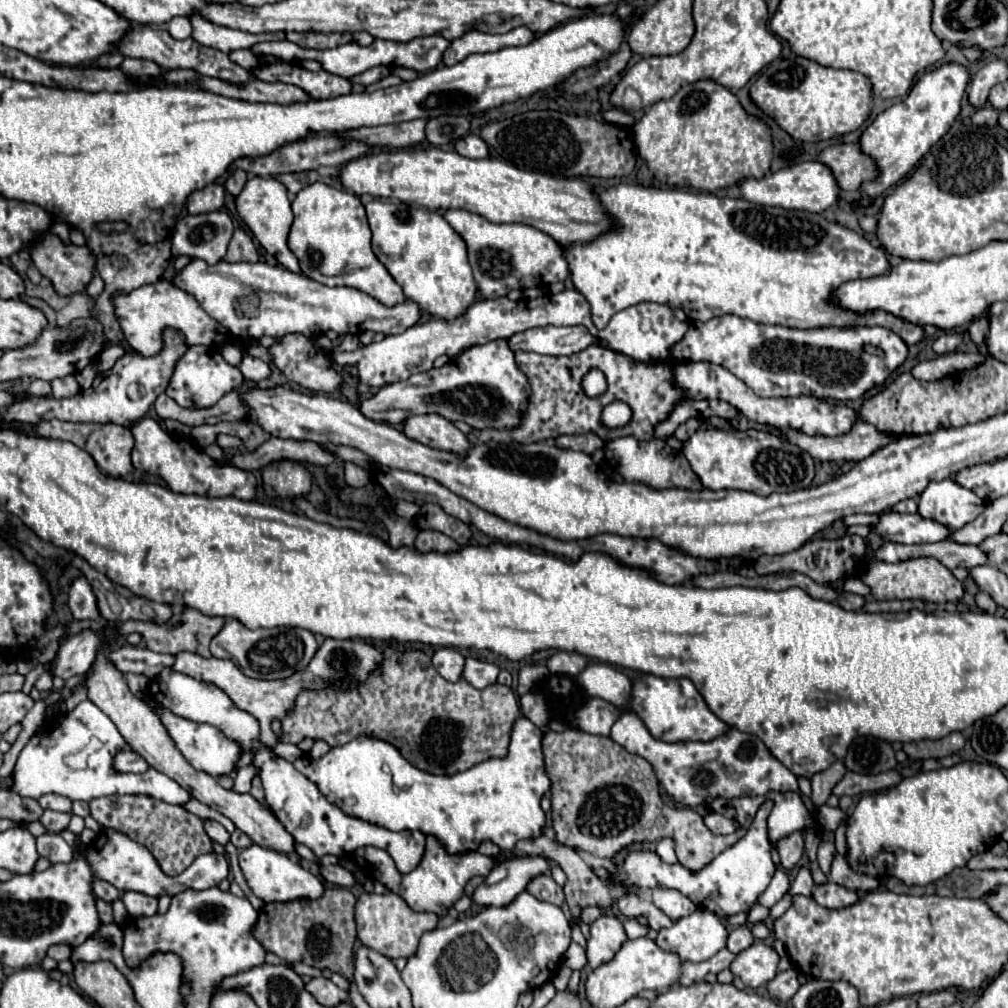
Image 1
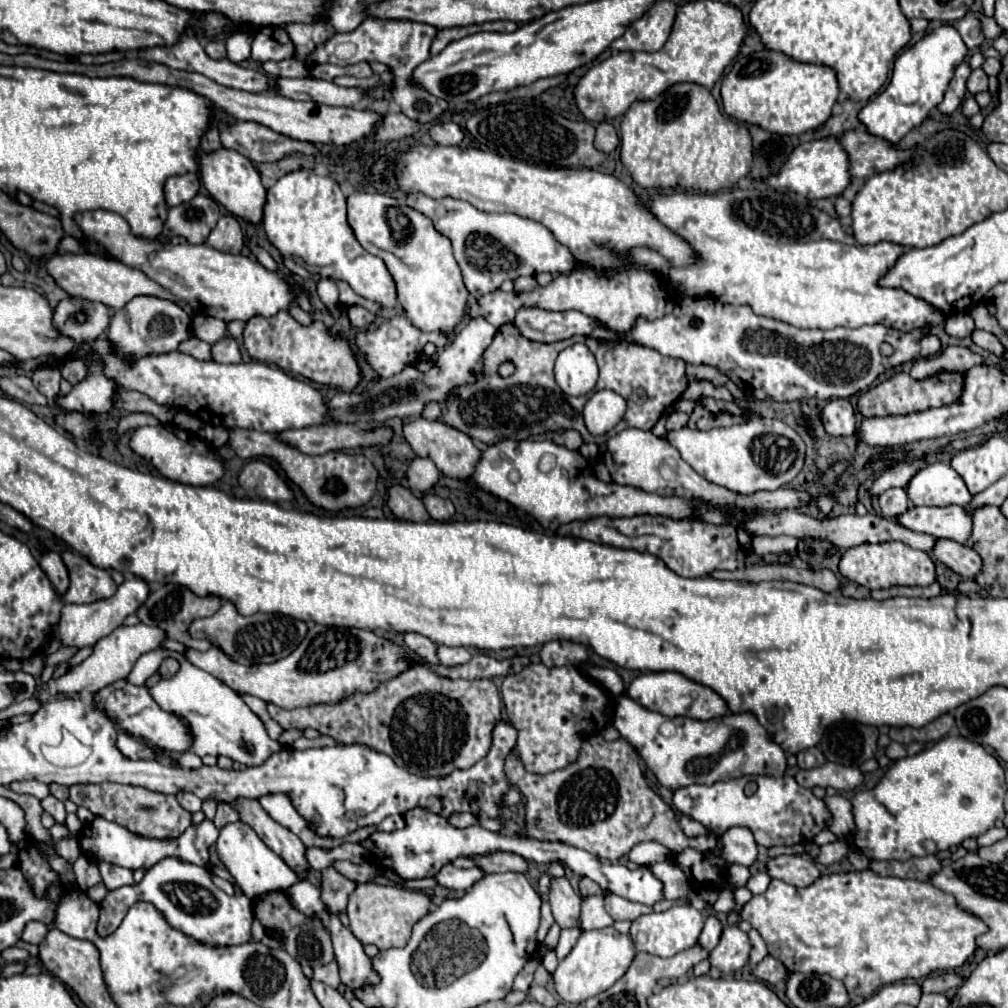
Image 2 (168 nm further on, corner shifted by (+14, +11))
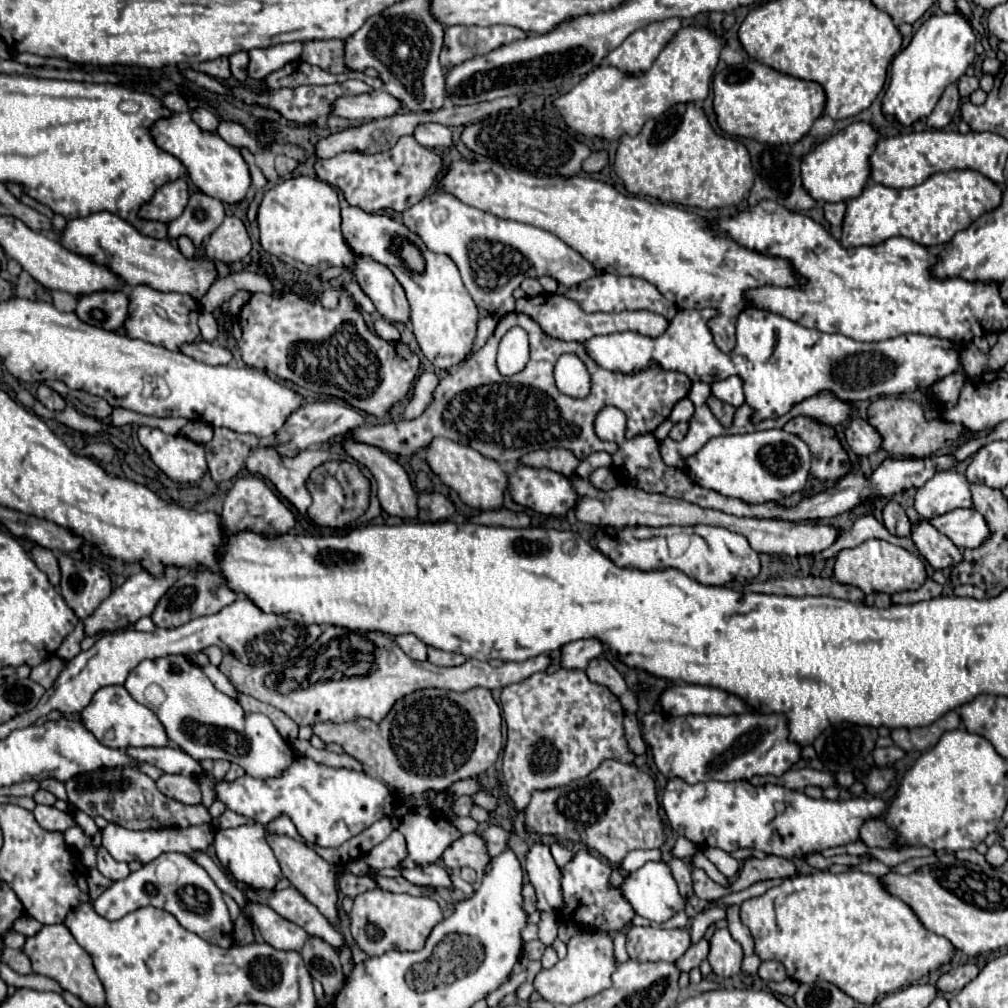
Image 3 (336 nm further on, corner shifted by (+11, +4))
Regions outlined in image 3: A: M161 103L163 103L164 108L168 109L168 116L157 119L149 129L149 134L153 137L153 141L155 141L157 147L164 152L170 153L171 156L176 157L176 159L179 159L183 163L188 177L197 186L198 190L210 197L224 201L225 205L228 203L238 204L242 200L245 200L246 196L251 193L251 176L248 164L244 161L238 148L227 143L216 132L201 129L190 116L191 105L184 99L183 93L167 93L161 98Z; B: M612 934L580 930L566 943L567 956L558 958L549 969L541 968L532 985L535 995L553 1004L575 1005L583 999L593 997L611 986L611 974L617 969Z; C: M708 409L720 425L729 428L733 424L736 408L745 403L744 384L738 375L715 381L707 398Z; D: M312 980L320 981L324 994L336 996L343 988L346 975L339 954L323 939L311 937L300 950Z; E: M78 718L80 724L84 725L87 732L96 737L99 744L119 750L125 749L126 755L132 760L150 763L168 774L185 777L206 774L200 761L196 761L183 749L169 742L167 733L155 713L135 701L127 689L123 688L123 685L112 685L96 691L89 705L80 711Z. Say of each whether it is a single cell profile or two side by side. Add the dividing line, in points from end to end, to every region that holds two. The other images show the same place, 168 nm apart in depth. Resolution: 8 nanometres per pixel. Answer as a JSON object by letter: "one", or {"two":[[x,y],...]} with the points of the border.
{"A":"one","B":"one","C":{"two":[[710,394],[712,393],[735,408]]},"D":"one","E":{"two":[[170,743],[158,746],[128,746],[125,749]]}}

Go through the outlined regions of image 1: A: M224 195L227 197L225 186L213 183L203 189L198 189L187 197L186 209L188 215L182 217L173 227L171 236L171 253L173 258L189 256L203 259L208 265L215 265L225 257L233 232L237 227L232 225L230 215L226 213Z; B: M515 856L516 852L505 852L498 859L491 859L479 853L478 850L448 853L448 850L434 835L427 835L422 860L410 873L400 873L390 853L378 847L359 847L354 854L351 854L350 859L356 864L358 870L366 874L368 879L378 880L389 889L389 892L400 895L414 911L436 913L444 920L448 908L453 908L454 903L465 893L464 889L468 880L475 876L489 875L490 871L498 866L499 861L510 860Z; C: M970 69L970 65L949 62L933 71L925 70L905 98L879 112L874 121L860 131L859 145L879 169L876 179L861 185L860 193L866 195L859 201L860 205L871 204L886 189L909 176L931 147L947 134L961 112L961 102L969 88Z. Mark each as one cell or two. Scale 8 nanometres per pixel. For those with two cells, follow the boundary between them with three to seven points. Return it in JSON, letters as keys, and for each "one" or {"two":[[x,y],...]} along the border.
{"A":{"two":[[224,208],[206,212],[188,214]]},"B":"one","C":"one"}

